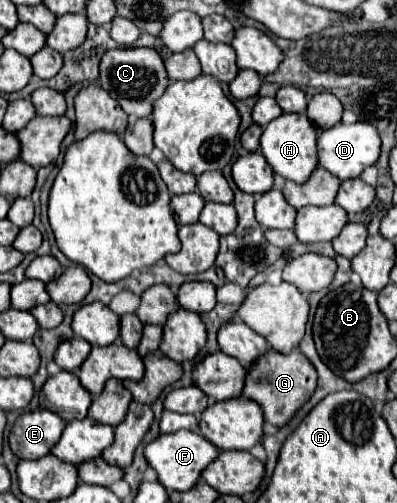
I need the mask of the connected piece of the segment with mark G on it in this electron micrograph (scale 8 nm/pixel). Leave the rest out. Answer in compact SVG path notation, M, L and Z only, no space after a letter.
M270 349L266 355L258 359L256 367L250 367L242 395L248 399L254 399L264 409L264 419L268 423L276 427L284 427L312 397L316 389L316 381L318 381L318 375L314 365L298 349L294 349L290 355L282 355Z

